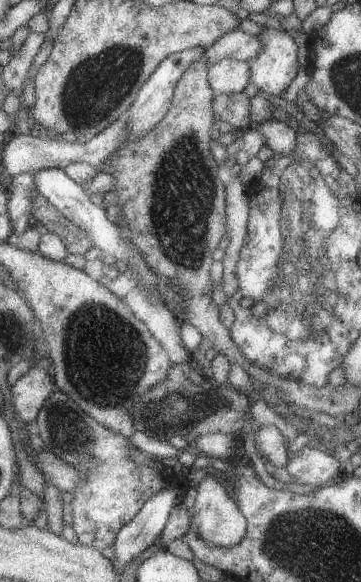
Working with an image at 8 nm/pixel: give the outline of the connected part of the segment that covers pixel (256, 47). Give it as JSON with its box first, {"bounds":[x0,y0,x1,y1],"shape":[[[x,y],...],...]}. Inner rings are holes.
{"bounds":[203,28,262,69],"shape":[[[239,28],[222,34],[209,48],[203,57],[209,69],[222,58],[230,58],[248,62],[261,50],[262,44],[258,37],[245,33]]]}

